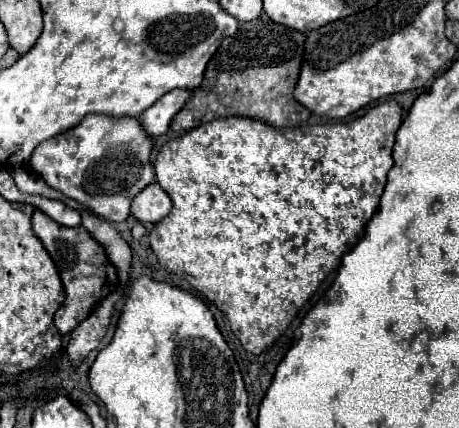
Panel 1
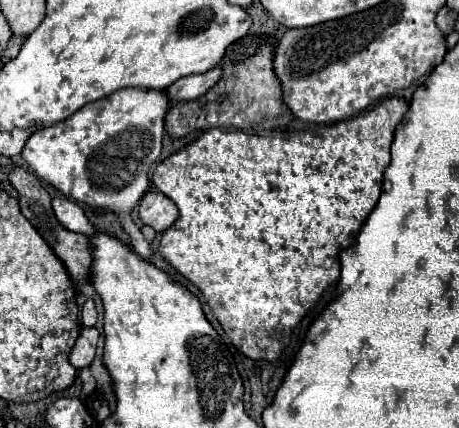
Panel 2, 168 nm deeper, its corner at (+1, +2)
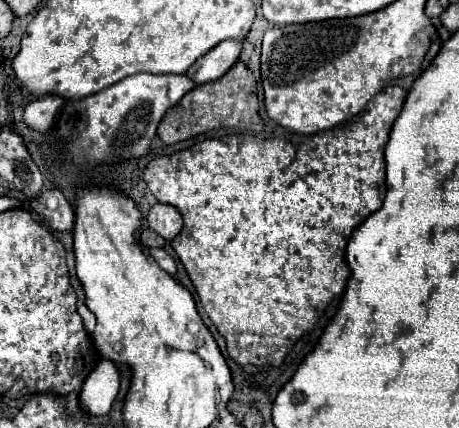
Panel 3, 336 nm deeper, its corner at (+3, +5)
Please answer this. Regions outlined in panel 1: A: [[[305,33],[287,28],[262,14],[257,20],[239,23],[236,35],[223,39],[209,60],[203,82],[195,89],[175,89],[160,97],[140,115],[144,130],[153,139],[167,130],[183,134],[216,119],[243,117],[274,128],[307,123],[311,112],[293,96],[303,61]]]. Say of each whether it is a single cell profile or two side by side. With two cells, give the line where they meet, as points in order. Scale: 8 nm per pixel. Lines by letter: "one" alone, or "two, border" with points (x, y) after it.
A: two, border (193, 89), (186, 103), (171, 118), (169, 128)

